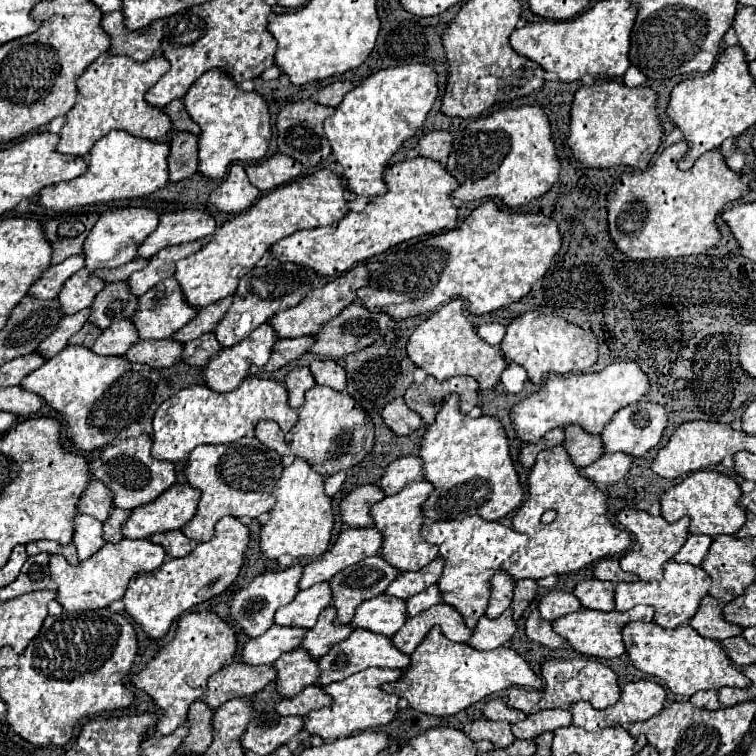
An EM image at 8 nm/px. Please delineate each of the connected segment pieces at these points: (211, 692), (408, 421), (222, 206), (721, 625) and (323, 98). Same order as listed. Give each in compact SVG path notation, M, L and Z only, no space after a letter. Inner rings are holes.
M232 661L208 679L206 693L200 701L204 701L210 709L216 709L230 699L252 697L254 693L262 691L270 681L274 681L274 673L276 671L270 665L254 667L242 661Z
M402 397L386 403L386 407L382 409L382 419L384 423L396 433L396 435L410 435L414 433L420 425L422 425L422 419L418 413L410 411L404 403Z
M232 165L226 179L210 193L210 203L224 213L242 213L256 199L260 191L250 185L242 165Z
M706 595L698 607L698 611L694 613L694 617L688 623L698 635L706 637L706 639L726 639L726 637L734 637L740 635L744 629L742 627L734 627L730 623L726 623L722 619L722 607L718 601L714 601L710 595Z
M334 81L334 83L330 83L330 85L326 85L326 87L322 87L318 91L318 99L316 101L322 103L322 105L336 107L352 87L354 85L350 81Z

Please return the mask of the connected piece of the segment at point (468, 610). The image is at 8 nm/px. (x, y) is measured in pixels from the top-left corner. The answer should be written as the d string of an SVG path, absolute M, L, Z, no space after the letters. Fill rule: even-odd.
M472 515L462 521L426 523L420 529L420 537L432 545L438 545L440 559L444 559L444 571L438 579L442 601L454 607L470 629L474 629L474 625L486 611L490 599L490 577L500 571L500 565L514 551L522 549L528 541L526 535L504 527L498 521L484 521L478 515Z

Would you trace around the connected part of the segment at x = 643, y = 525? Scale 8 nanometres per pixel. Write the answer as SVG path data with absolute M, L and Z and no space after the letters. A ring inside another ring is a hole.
M620 509L616 513L616 519L620 525L624 525L626 531L630 531L632 535L632 545L630 549L620 557L620 567L622 571L628 573L636 573L642 581L658 581L662 579L662 565L666 561L670 561L676 551L682 547L682 543L686 543L688 539L688 517L682 517L676 523L668 523L662 517L652 517L646 511L636 511L636 509Z

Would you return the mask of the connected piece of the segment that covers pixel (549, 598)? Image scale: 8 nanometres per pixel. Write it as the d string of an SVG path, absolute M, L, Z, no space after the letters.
M554 589L550 593L546 593L542 599L540 599L540 605L538 605L538 611L542 615L542 619L546 621L554 621L566 613L574 613L580 609L580 603L576 599L576 595L572 593L562 593L560 589Z

